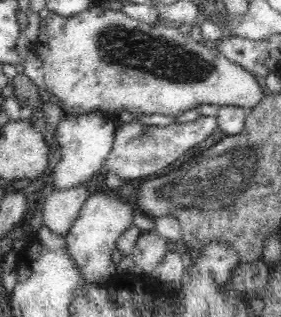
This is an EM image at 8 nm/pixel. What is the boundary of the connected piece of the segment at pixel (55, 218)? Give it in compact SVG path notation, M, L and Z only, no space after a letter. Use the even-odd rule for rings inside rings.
M74 185L70 189L51 190L44 201L43 225L64 239L90 194L82 185Z

